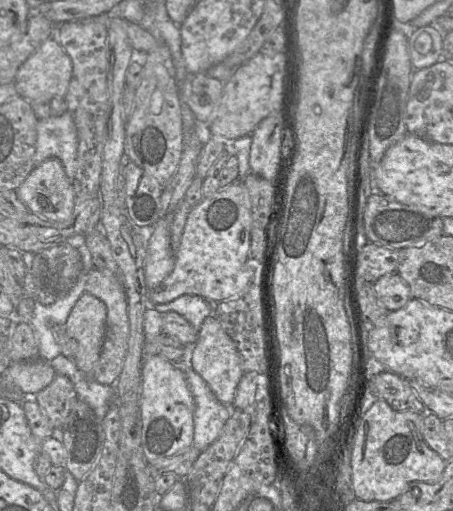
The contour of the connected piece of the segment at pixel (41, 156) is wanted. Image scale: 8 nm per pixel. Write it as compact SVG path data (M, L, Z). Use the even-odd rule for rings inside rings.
M66 111L61 116L49 116L37 122L36 151L34 165L41 164L48 158L58 158L66 175L73 181L77 170L78 135L71 114Z

